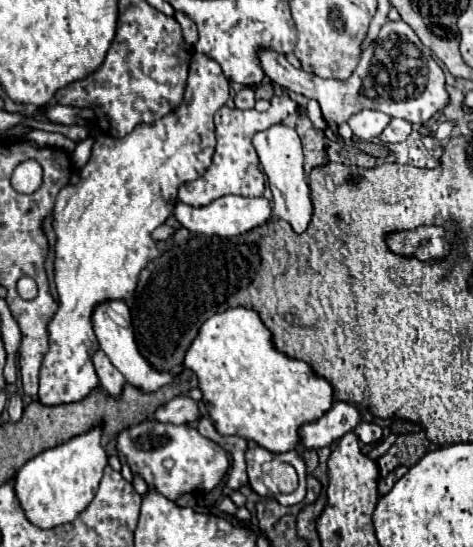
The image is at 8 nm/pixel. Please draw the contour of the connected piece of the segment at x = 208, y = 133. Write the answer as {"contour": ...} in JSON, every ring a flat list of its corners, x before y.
{"contour":[[194,53,189,78,183,94,183,102,177,110,159,118,153,124,139,124,131,134,123,138,97,136,89,164,81,168,79,182,75,186,63,186,53,208,53,230,57,234,55,244,55,286,59,294,59,308,49,320,49,352,45,354,39,370,39,402,43,406,59,406,85,400,91,390,99,386,99,378,93,366,93,354,99,350,99,342,93,334,91,316,101,302,129,300,137,288,141,270,159,254,151,232,165,224,177,204,177,190,181,184,197,180,211,166,215,152,213,114,225,106,229,98,229,80,223,76,221,66,203,54]]}

